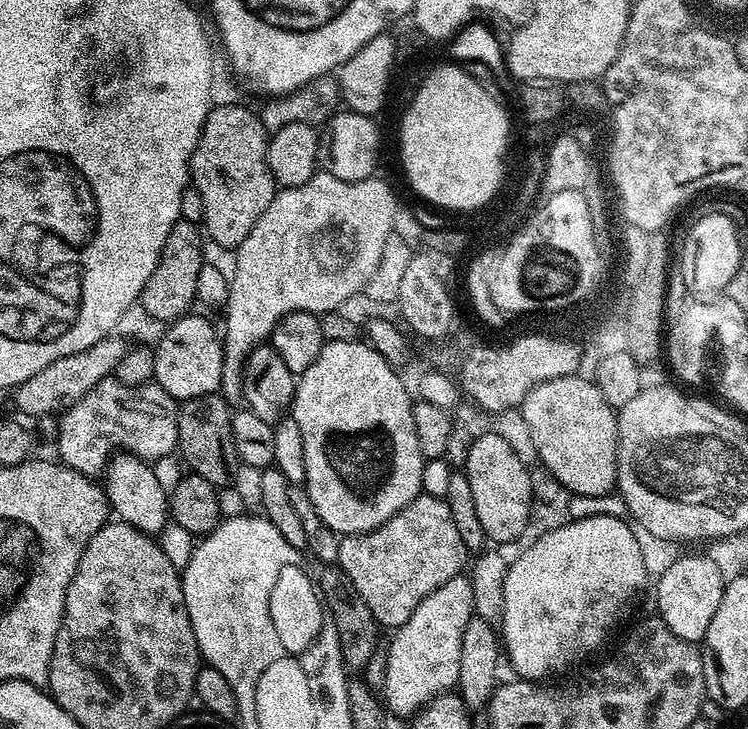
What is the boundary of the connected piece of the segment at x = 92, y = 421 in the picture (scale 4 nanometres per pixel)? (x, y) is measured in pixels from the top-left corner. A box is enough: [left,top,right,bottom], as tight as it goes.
[54,378,178,478]

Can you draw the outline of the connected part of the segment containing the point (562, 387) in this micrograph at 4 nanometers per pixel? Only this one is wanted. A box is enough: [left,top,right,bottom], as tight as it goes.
[522,374,620,497]

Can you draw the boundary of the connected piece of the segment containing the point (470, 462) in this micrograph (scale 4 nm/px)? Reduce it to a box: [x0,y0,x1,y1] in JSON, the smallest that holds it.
[462,430,533,545]

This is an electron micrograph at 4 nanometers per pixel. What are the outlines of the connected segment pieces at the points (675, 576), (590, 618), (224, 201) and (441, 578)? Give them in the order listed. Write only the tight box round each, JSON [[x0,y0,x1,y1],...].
[[656,556,726,641],[500,516,648,682],[190,103,278,250],[338,494,470,630]]

